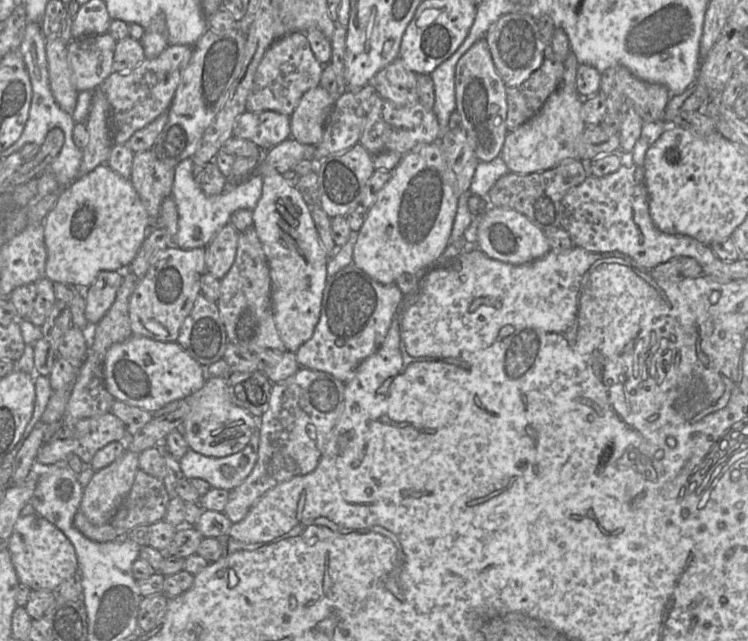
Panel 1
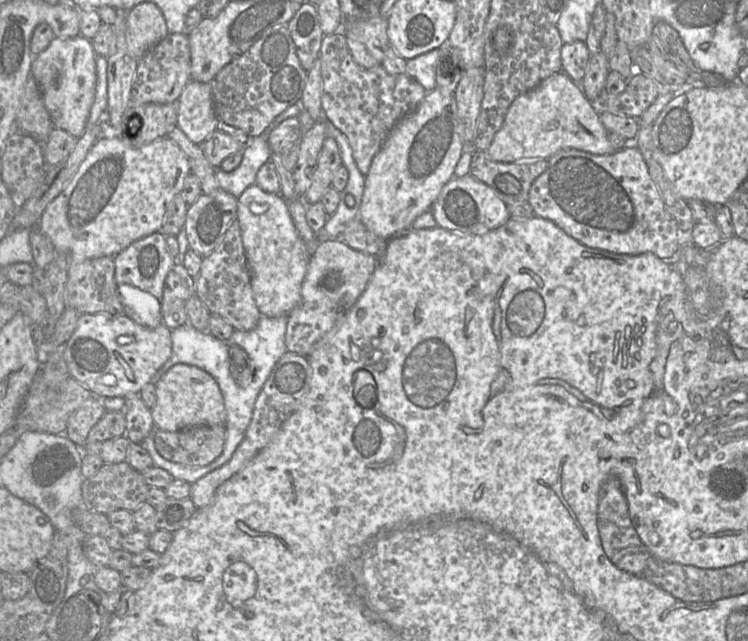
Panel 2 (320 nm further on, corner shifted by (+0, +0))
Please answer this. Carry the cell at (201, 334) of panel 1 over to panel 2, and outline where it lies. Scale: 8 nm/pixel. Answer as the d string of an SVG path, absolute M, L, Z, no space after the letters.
M174 264L166 276L161 302L162 320L170 330L188 323L186 301L196 294L195 280L181 264Z

